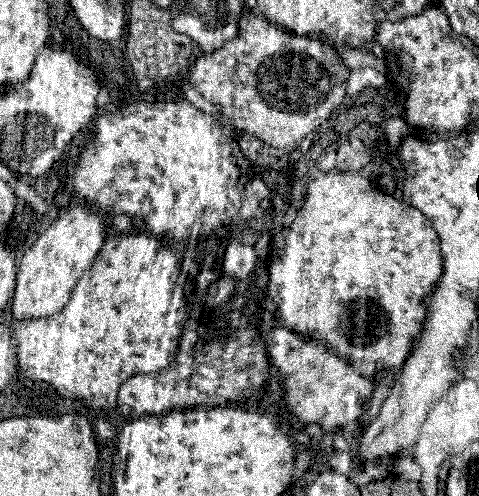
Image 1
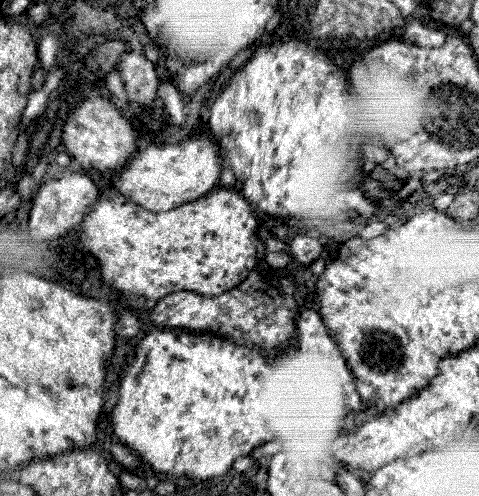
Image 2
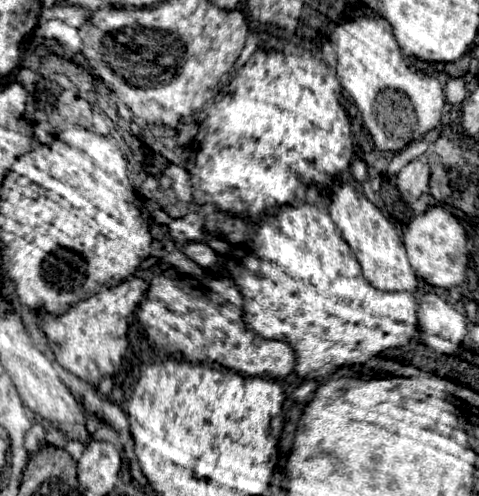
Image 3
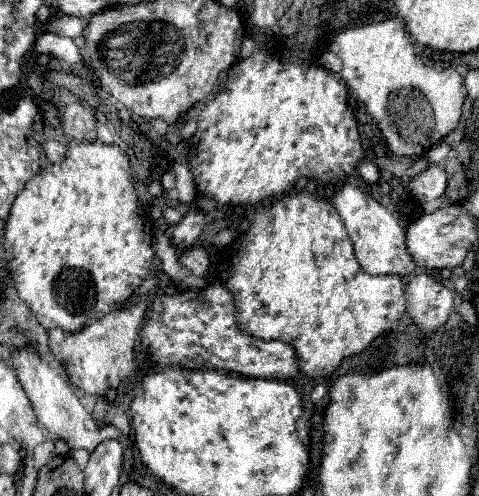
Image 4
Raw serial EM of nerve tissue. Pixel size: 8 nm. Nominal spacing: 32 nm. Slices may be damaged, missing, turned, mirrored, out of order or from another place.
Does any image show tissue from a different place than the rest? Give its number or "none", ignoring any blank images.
none

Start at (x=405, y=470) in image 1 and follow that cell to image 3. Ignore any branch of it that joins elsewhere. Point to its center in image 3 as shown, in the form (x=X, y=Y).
(x=34, y=439)

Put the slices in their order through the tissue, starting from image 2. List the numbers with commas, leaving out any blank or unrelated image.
2, 1, 3, 4

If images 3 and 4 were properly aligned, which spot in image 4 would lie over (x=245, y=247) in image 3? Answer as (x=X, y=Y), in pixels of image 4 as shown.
(x=238, y=246)

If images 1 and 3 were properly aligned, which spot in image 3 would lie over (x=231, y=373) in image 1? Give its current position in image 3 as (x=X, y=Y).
(x=179, y=320)

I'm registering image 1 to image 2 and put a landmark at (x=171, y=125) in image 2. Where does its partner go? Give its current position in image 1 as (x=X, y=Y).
(x=37, y=217)

